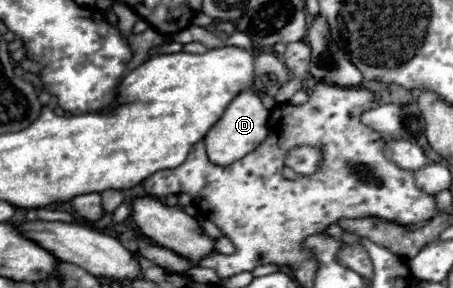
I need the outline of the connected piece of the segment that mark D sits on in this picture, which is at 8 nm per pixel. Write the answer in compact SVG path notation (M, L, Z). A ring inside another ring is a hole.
M254 90L240 92L204 138L208 160L216 166L228 166L256 150L268 136L268 116L270 112L262 106L260 96Z

